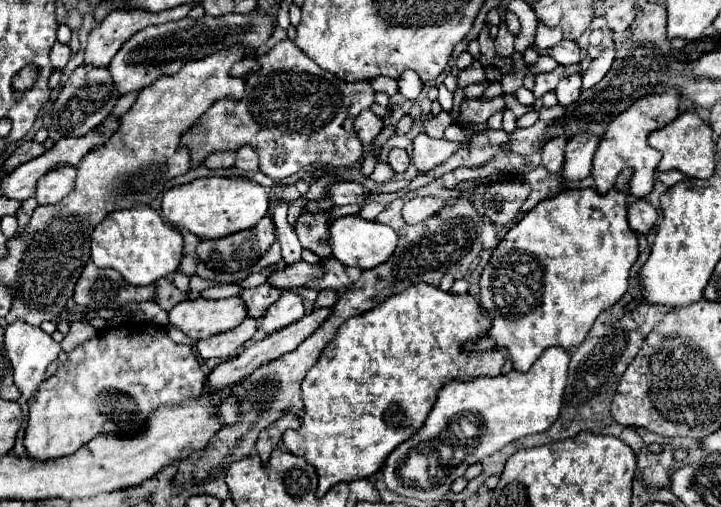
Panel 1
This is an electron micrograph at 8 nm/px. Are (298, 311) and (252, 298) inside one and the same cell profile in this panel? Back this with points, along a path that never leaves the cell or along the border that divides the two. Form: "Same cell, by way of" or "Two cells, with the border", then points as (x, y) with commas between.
Two cells, with the border (259, 320), (266, 314), (268, 307), (270, 307), (270, 305), (273, 305), (276, 301), (278, 301), (278, 299), (281, 297), (282, 290)

